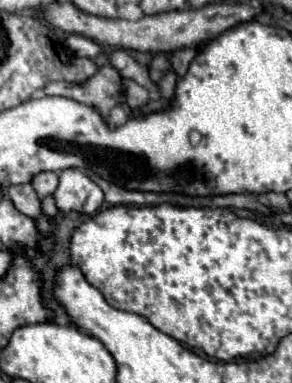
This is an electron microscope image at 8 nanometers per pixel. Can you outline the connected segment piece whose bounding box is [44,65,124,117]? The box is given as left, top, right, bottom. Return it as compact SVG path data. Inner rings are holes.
M102 65L96 75L82 83L68 83L68 81L54 81L44 87L46 95L60 95L70 97L74 101L96 105L96 109L106 117L108 111L114 107L116 99L124 99L124 89L120 83L120 75L114 67Z

